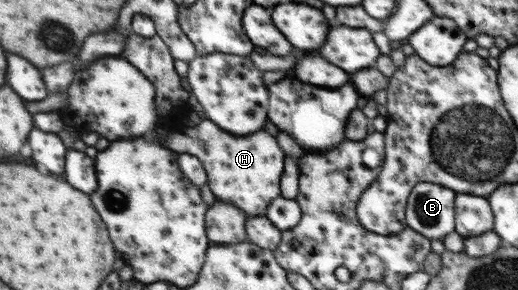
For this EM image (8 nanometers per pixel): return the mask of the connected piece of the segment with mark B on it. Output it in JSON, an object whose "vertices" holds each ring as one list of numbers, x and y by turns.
{"vertices":[[438,183,418,184,409,194,405,209,408,226,430,240,443,240,455,231,456,193]]}

